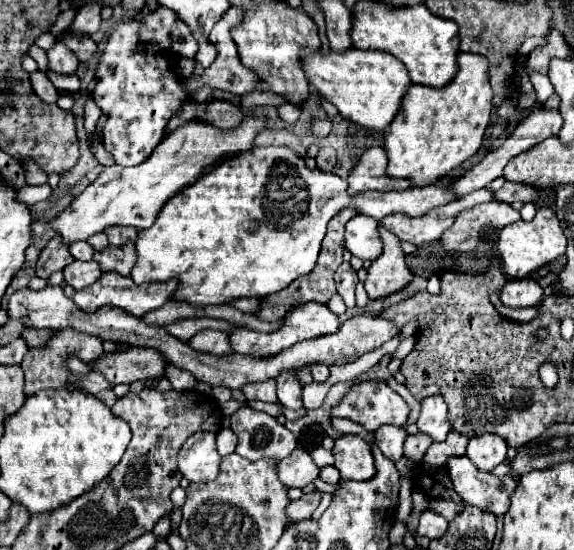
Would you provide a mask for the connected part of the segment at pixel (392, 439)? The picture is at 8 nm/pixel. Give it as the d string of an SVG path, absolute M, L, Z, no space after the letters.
M381 426L379 430L375 430L375 440L377 446L381 448L381 452L389 458L389 460L399 460L403 456L403 442L407 438L405 428L395 428L395 426Z

